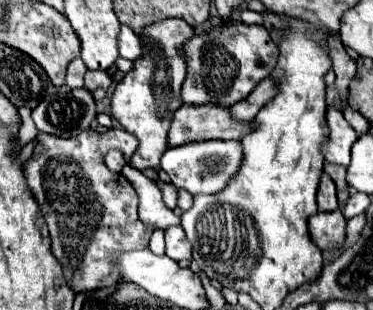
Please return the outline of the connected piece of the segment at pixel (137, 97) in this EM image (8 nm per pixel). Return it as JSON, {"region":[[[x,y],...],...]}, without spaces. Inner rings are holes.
{"region":[[[164,19],[148,25],[140,39],[144,55],[134,61],[134,69],[116,85],[112,95],[112,117],[138,137],[140,145],[130,159],[134,169],[148,169],[160,163],[162,153],[168,149],[168,129],[176,109],[182,107],[180,87],[186,77],[184,43],[194,37],[194,29],[180,19]]]}

